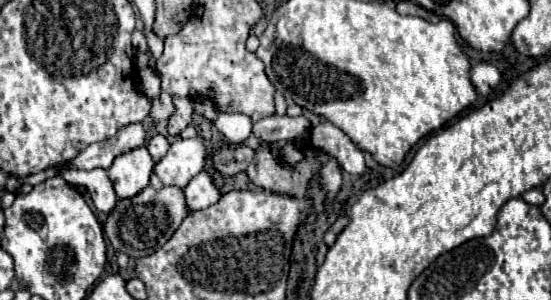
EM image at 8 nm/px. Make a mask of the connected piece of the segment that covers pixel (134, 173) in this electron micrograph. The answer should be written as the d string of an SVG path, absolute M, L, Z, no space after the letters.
M146 147L118 155L108 169L108 177L112 179L118 199L132 199L144 187L148 187L152 169L154 161Z

